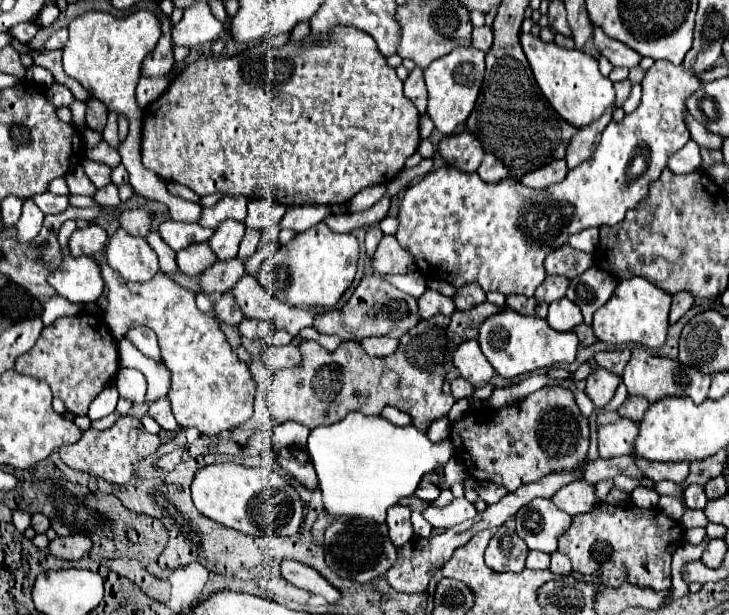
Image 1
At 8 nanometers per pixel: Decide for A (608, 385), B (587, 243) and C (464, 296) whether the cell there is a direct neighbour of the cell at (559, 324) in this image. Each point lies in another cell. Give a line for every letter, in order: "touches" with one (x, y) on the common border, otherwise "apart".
A: apart
B: apart
C: apart

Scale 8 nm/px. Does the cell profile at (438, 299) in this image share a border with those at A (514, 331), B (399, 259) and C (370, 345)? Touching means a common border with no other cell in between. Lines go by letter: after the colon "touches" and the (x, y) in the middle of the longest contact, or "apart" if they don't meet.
A: apart
B: apart
C: apart

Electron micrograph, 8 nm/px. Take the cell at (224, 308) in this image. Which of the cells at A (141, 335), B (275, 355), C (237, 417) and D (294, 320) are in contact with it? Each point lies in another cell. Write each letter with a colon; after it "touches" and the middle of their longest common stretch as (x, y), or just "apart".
A: apart
B: apart
C: touches (216, 318)
D: touches (236, 304)

